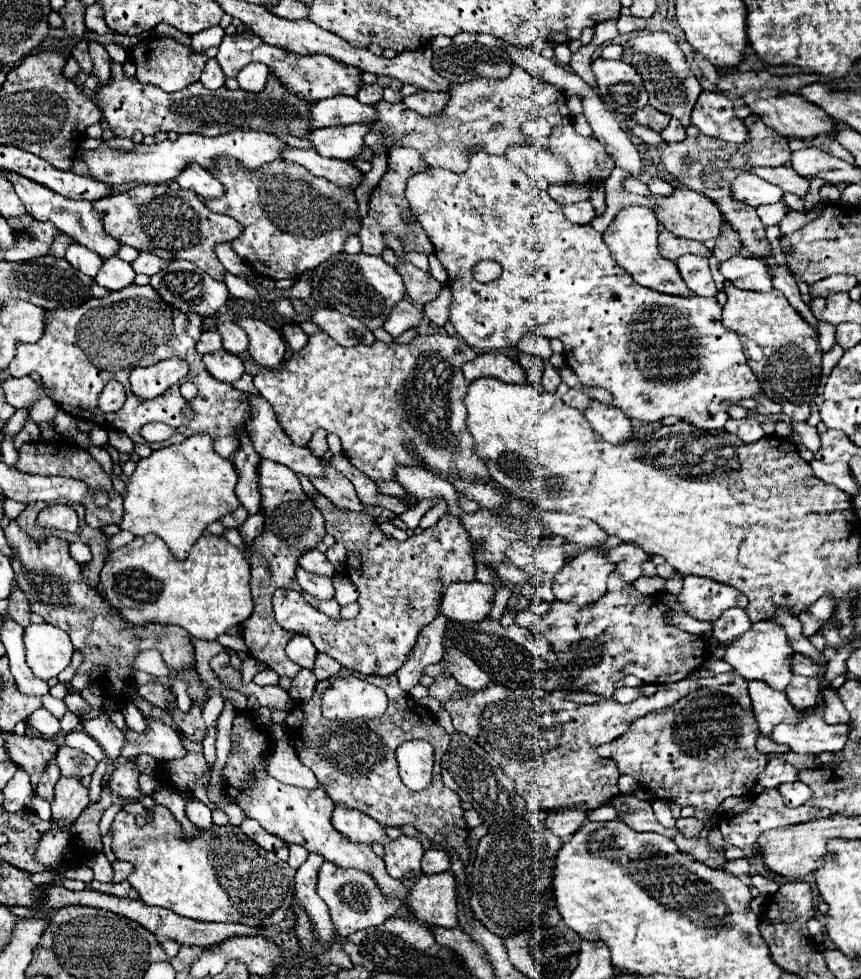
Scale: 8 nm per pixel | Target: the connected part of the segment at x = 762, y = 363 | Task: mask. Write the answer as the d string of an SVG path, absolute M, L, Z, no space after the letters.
M724 283L724 291L728 295L728 303L722 309L722 323L738 333L744 355L750 363L750 369L758 377L764 395L780 405L810 403L816 397L822 375L818 329L812 327L778 289L756 293L738 289L732 283Z

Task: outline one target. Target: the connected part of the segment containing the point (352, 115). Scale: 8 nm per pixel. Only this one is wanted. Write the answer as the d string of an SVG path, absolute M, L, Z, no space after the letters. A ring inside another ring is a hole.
M330 97L316 101L310 109L310 129L352 125L352 123L370 123L376 119L376 109L364 105L354 97Z

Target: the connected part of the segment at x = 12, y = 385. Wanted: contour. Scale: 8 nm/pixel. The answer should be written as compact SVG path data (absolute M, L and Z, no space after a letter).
M10 377L4 379L2 383L2 391L4 391L4 399L12 405L12 407L28 407L34 405L36 401L40 401L42 397L46 397L46 391L42 385L36 385L30 377Z

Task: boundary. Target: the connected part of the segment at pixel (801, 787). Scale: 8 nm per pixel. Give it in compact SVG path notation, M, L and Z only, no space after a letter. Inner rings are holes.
M794 781L794 783L784 783L778 787L786 807L800 807L804 803L808 803L812 799L812 791L806 783L802 781Z

